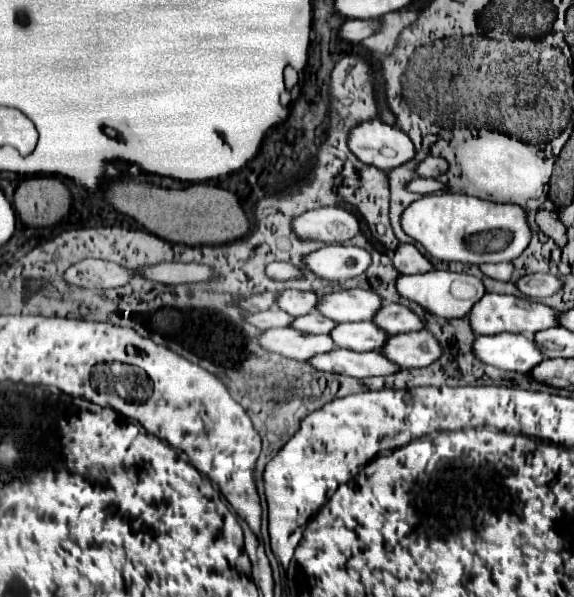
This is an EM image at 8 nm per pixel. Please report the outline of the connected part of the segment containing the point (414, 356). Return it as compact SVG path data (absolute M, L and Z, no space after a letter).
M418 330L390 336L380 352L400 368L422 368L438 360L442 346L438 346L438 340L430 332Z

